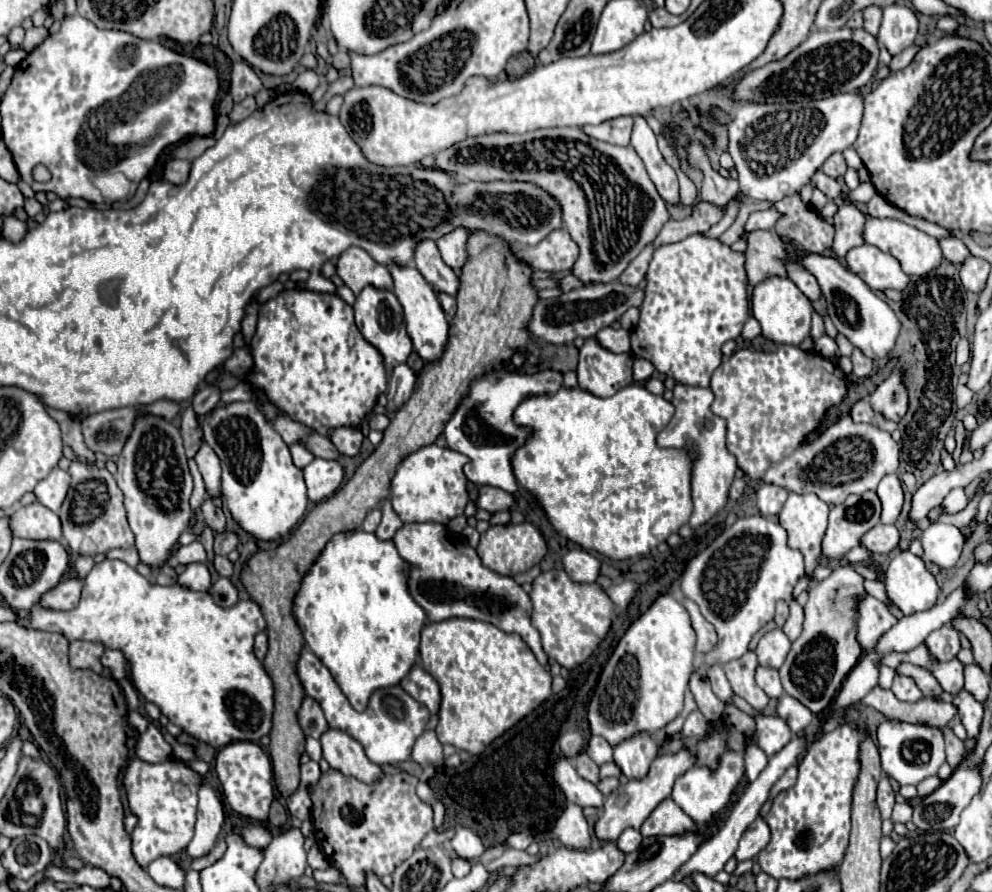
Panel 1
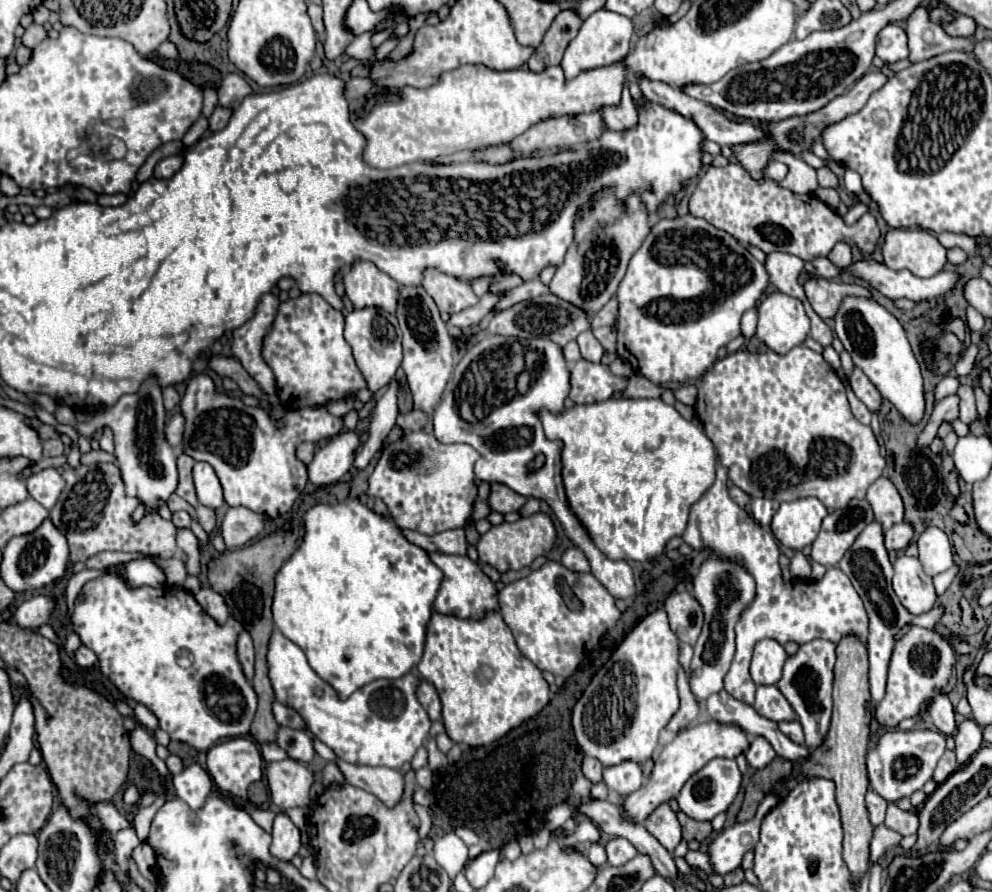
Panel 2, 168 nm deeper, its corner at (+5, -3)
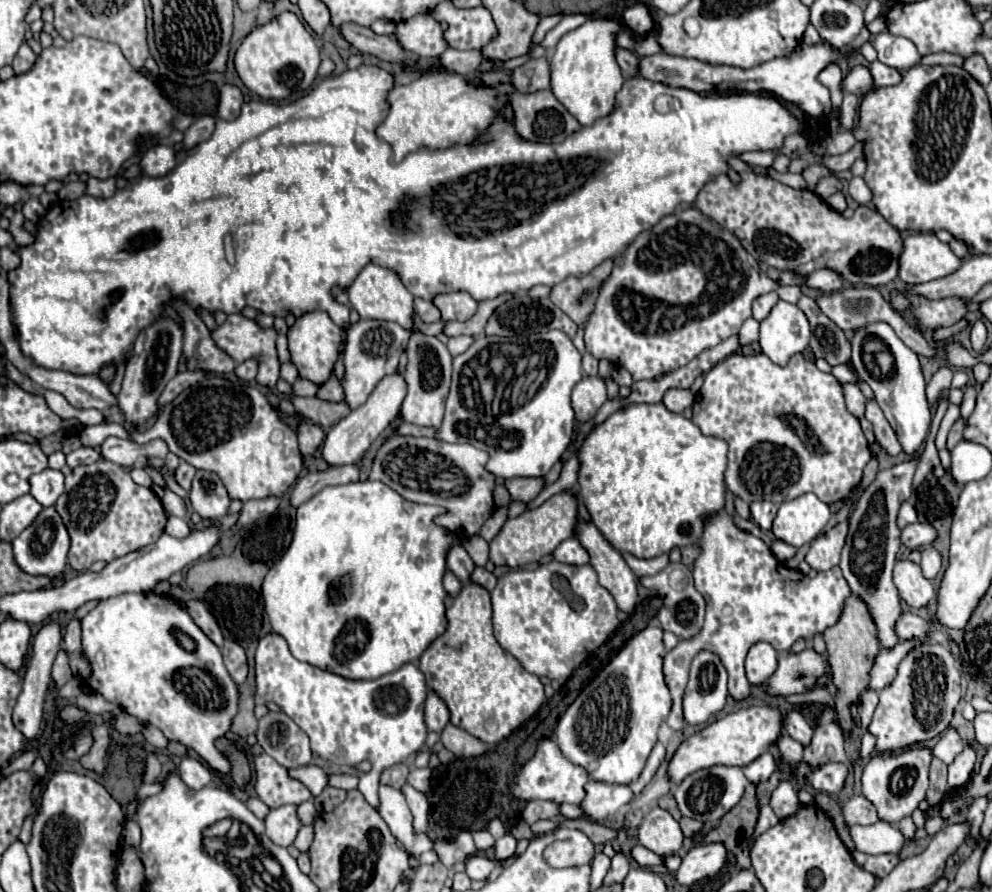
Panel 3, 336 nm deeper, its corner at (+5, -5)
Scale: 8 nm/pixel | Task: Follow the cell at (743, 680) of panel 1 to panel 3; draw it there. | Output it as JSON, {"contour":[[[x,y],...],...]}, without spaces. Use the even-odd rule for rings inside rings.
{"contour":[[[726,511],[708,519],[700,545],[702,555],[694,563],[694,581],[706,601],[704,625],[696,635],[680,639],[678,645],[664,655],[664,679],[672,695],[672,711],[666,723],[674,731],[684,729],[682,695],[690,663],[700,651],[712,651],[720,657],[728,671],[730,695],[734,699],[746,699],[750,695],[750,683],[744,675],[746,651],[756,641],[768,641],[778,651],[788,651],[800,637],[810,641],[814,633],[824,633],[826,627],[838,621],[842,599],[850,595],[850,587],[842,577],[840,567],[818,573],[814,579],[798,569],[788,569],[760,537],[738,529]]]}

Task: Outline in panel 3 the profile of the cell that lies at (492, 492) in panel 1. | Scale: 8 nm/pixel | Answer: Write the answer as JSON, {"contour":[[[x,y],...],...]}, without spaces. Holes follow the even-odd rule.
{"contour":[[[514,477],[506,481],[512,499],[530,503],[544,487],[544,477]]]}

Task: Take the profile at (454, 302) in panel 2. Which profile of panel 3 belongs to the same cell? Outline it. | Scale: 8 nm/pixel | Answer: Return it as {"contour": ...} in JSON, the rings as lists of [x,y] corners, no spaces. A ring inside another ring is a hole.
{"contour":[[[464,291],[438,295],[434,299],[434,305],[440,309],[444,321],[452,321],[452,319],[468,321],[476,313],[476,309],[478,309],[478,303]]]}

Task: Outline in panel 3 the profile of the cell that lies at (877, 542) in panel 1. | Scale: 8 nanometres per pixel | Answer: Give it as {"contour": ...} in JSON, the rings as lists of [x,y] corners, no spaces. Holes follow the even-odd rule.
{"contour":[[[912,523],[910,527],[902,529],[902,543],[908,549],[922,549],[936,541],[938,533],[930,523]]]}

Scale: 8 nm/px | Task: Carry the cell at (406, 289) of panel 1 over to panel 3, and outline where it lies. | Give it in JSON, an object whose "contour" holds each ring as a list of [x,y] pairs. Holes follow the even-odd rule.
{"contour":[[[414,331],[414,335],[408,341],[408,365],[406,365],[408,395],[402,403],[400,417],[412,425],[440,429],[444,417],[444,403],[450,389],[450,375],[452,375],[452,355],[448,353],[446,345],[436,337],[426,337]]]}

